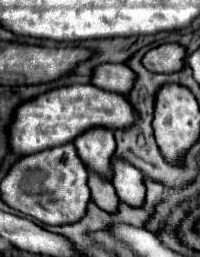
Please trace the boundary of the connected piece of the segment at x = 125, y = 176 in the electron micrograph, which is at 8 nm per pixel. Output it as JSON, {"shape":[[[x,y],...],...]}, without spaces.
{"shape":[[[111,157],[111,169],[113,169],[113,177],[111,183],[117,191],[117,197],[133,207],[143,205],[145,199],[145,185],[143,185],[143,175],[139,169],[135,169],[131,163],[119,159],[119,157]]]}

